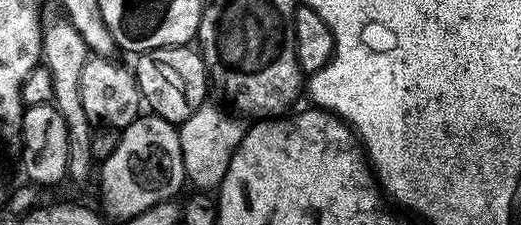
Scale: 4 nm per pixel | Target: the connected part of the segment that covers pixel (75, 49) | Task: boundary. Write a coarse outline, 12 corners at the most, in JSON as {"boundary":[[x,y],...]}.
{"boundary":[[45,17],[42,66],[70,136],[69,175],[92,170],[82,108],[90,51],[67,17]]}

